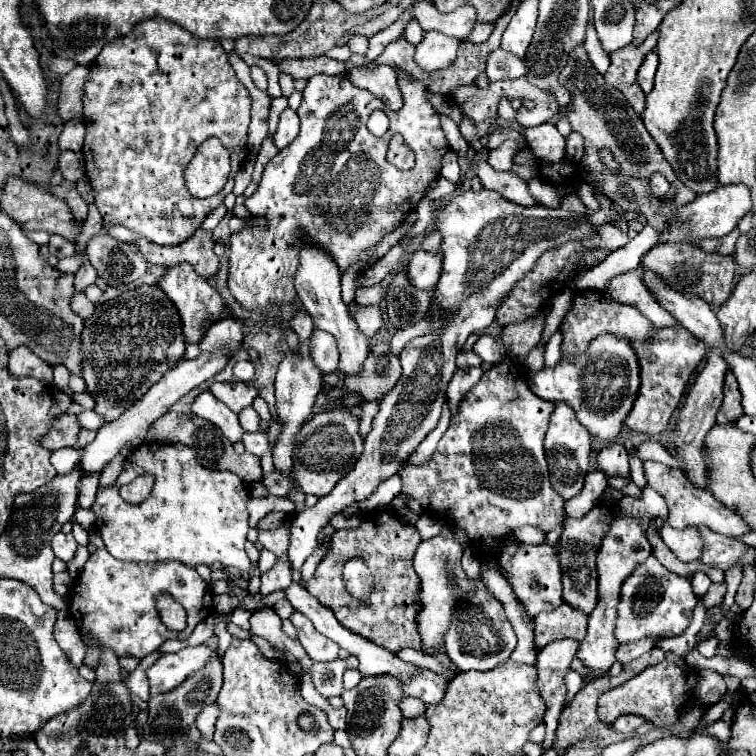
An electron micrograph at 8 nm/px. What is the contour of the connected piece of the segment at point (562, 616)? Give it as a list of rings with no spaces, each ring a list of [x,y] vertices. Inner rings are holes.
[[[561,604],[553,612],[535,616],[535,646],[541,650],[549,642],[571,638],[581,642],[587,633],[588,615],[569,604]]]

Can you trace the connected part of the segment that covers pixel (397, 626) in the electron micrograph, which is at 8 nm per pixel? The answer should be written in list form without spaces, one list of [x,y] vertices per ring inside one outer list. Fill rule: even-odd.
[[[391,506],[369,512],[357,528],[337,530],[331,536],[331,550],[319,564],[307,590],[323,606],[331,608],[335,618],[351,632],[387,648],[397,654],[403,648],[421,650],[421,636],[417,630],[417,614],[421,610],[419,600],[419,576],[413,568],[413,556],[421,544],[421,536],[415,526],[401,522]],[[361,558],[373,572],[375,584],[369,600],[357,600],[345,590],[343,566],[345,562]]]

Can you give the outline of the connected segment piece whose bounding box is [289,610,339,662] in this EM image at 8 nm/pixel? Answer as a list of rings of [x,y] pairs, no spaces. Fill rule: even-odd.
[[[295,610],[289,616],[289,620],[293,622],[293,626],[297,630],[297,636],[299,636],[299,642],[303,644],[303,648],[307,650],[307,654],[309,654],[311,660],[315,660],[315,662],[331,662],[331,660],[337,660],[337,654],[339,654],[337,644],[333,644],[333,640],[321,636],[313,628],[311,620],[305,614],[301,614],[301,612]]]

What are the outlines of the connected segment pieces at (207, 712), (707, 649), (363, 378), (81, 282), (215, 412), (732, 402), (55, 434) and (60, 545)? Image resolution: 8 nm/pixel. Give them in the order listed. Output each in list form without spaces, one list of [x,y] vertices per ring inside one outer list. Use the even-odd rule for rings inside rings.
[[[211,704],[209,708],[201,710],[201,714],[199,714],[197,720],[195,720],[195,726],[197,726],[197,730],[201,732],[201,736],[203,736],[205,740],[213,740],[213,730],[215,730],[217,714],[219,714],[217,704]]]
[[[709,638],[703,644],[697,644],[697,652],[701,656],[705,656],[705,658],[713,658],[715,656],[715,650],[717,650],[717,644],[719,644],[717,638]]]
[[[371,346],[369,352],[371,354],[367,356],[363,370],[357,376],[349,374],[345,378],[345,386],[351,392],[365,396],[365,400],[385,396],[385,392],[389,392],[401,376],[399,358],[391,354],[389,346]]]
[[[85,262],[85,264],[79,268],[79,272],[75,274],[75,290],[77,290],[77,292],[83,292],[87,286],[95,284],[95,280],[97,280],[97,270],[95,270],[89,262]]]
[[[201,392],[193,406],[191,406],[191,412],[199,418],[205,418],[209,422],[213,422],[215,426],[221,428],[221,432],[225,434],[227,440],[231,440],[233,444],[241,440],[243,436],[243,428],[239,426],[239,420],[237,420],[237,414],[233,414],[225,404],[221,404],[211,392]]]
[[[727,372],[725,376],[725,388],[723,388],[723,406],[721,412],[717,414],[717,424],[729,424],[739,420],[745,412],[741,406],[741,392],[739,392],[739,384],[737,378],[733,376],[733,372]]]
[[[59,416],[55,420],[55,424],[51,426],[51,430],[39,440],[39,444],[47,450],[59,450],[63,446],[73,446],[77,442],[77,432],[79,432],[79,424],[77,424],[77,416]]]
[[[59,532],[59,534],[55,534],[53,540],[51,540],[51,548],[53,548],[53,554],[55,554],[59,560],[67,562],[67,560],[73,558],[73,554],[75,554],[75,550],[77,550],[77,542],[75,542],[73,534]]]

